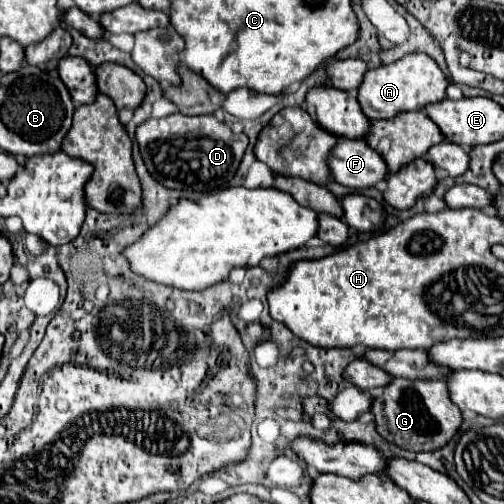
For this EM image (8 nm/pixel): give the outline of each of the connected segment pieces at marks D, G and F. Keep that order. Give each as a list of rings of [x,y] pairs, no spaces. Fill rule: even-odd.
[[[174,113],[164,119],[148,119],[136,129],[136,139],[148,173],[154,179],[168,189],[198,193],[214,193],[228,187],[248,147],[248,137],[244,133],[234,135],[232,129],[214,115],[188,117]]]
[[[392,379],[384,393],[372,401],[372,413],[376,415],[376,427],[380,435],[408,451],[436,451],[442,449],[460,429],[462,413],[452,403],[448,385],[444,379]]]
[[[338,139],[330,155],[330,171],[340,185],[350,189],[374,187],[388,177],[388,165],[382,155],[362,139]]]

